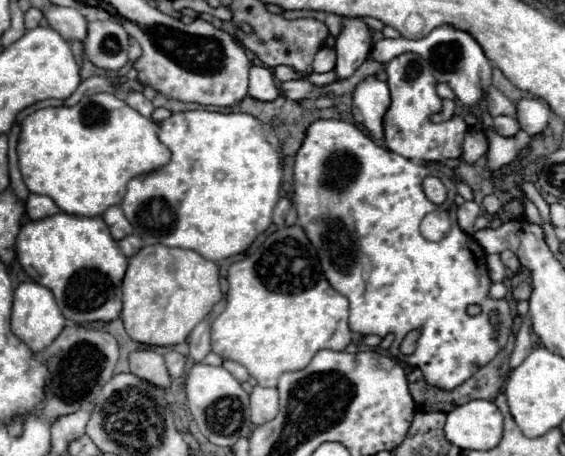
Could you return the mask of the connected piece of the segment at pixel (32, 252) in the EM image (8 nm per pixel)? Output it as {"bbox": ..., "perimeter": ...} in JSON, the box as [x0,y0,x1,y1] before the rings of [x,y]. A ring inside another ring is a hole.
{"bbox":[16,212,126,322],"perimeter":[[[58,212],[50,218],[40,218],[38,222],[28,220],[22,224],[18,238],[16,238],[16,258],[20,267],[38,284],[50,288],[54,292],[56,304],[62,314],[72,322],[110,322],[120,316],[122,312],[122,278],[126,272],[126,256],[120,252],[118,242],[110,236],[106,222],[100,216],[82,218],[70,216],[66,212]]]}

